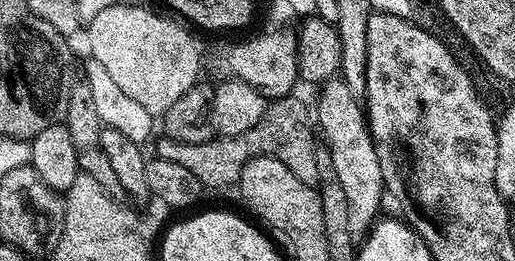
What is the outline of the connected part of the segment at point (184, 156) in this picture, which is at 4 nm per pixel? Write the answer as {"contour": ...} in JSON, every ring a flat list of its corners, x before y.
{"contour":[[290,94,283,99,269,102,262,121,258,121,258,125,254,125,254,129,246,133,221,135,198,145,174,141,167,137,160,137,160,140,157,138,155,158,175,161,177,165,190,169,190,173,198,177,201,188,208,189,228,187,231,183,233,186,250,159,256,159,259,155,269,155,282,161,282,165,286,165,286,169,290,169,290,173,294,173,294,177,298,177,302,185,319,188,322,159,321,156,316,156,318,139,314,134,314,119,310,114,309,104,307,107,302,100,296,98,295,94]]}

